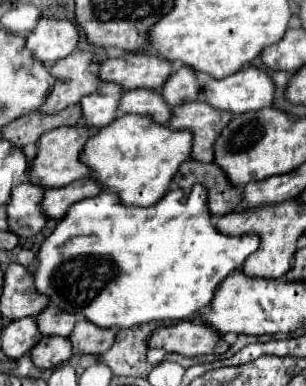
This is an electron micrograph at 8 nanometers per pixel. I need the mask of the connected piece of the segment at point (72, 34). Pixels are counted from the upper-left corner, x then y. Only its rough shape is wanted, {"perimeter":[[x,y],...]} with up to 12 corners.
{"perimeter":[[42,17],[26,37],[34,57],[52,65],[80,41],[72,19]]}

